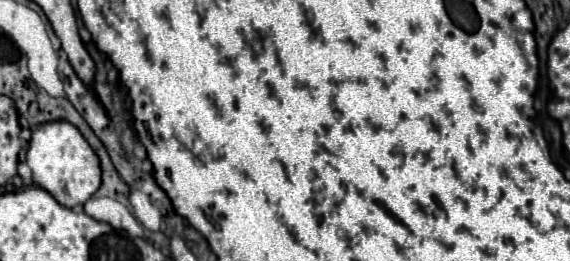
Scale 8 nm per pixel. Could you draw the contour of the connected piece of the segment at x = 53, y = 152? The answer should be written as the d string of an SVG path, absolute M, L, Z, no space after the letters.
M54 121L36 127L32 131L26 163L32 169L34 183L46 189L60 205L70 209L76 205L84 205L102 185L100 159L82 137L82 133L68 121Z

